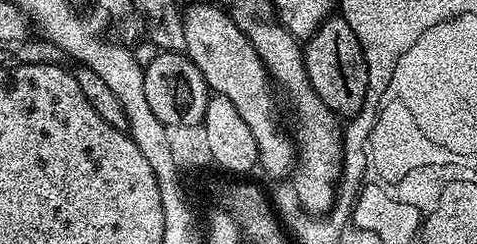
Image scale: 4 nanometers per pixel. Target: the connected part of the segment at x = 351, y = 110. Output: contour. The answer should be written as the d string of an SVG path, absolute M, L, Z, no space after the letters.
M332 16L324 20L312 38L306 39L303 46L303 59L309 76L309 84L317 96L340 119L349 120L359 114L365 104L366 90L369 88L367 61L361 44L341 16Z

